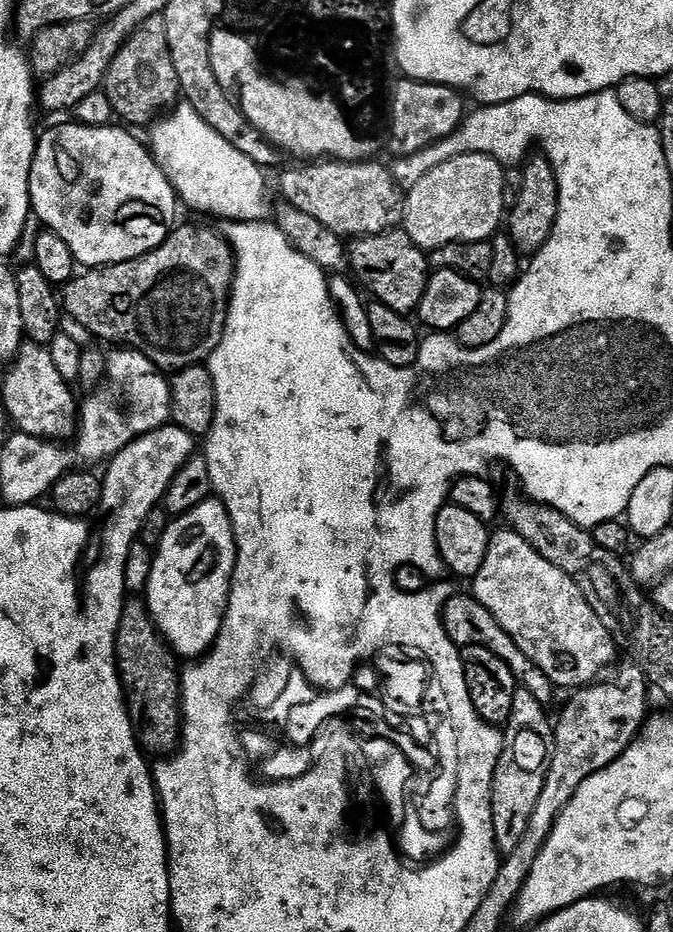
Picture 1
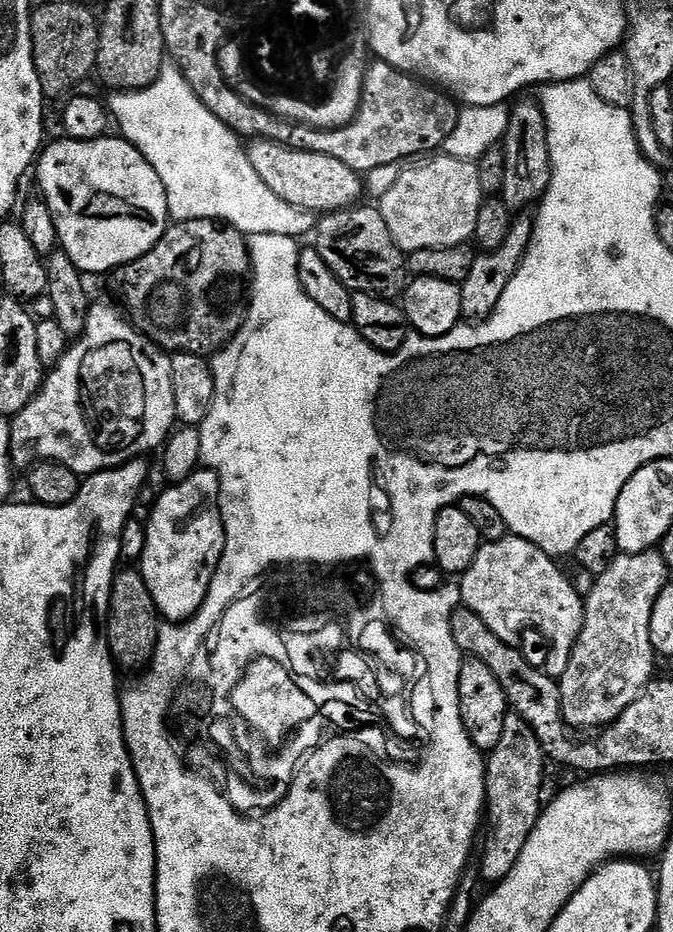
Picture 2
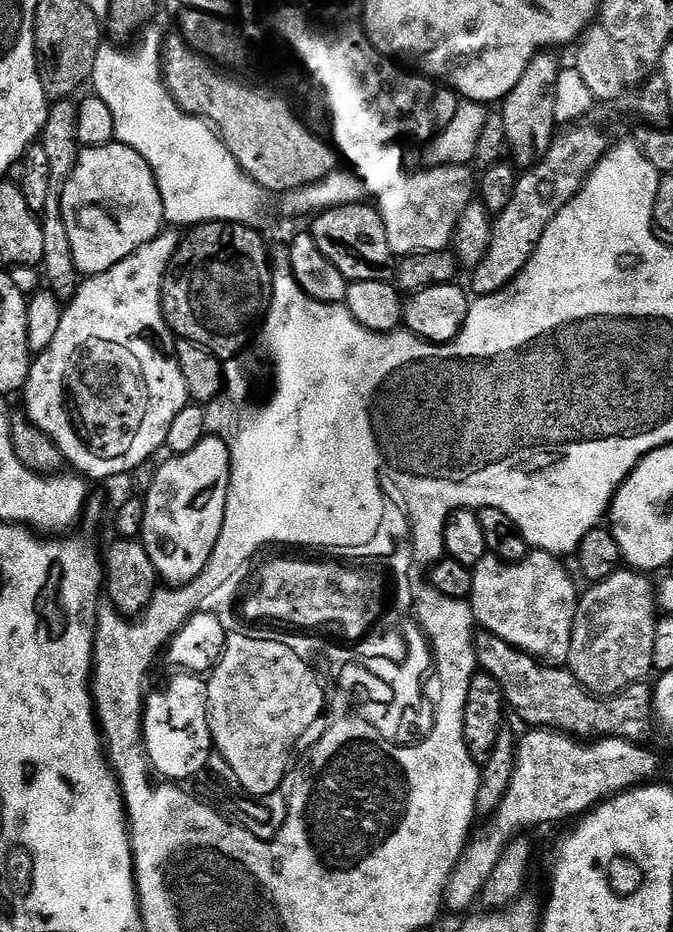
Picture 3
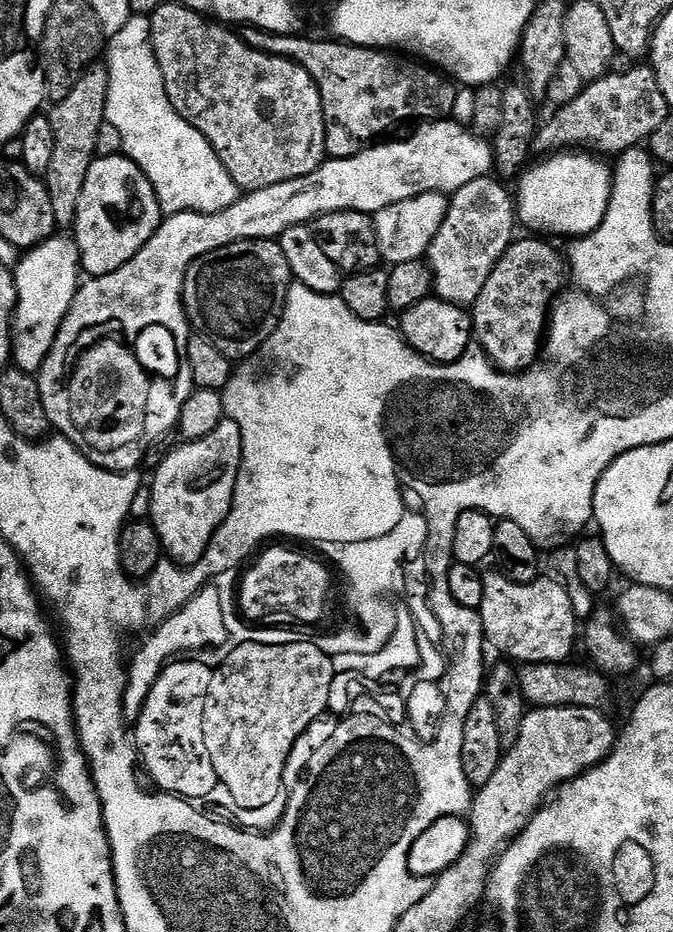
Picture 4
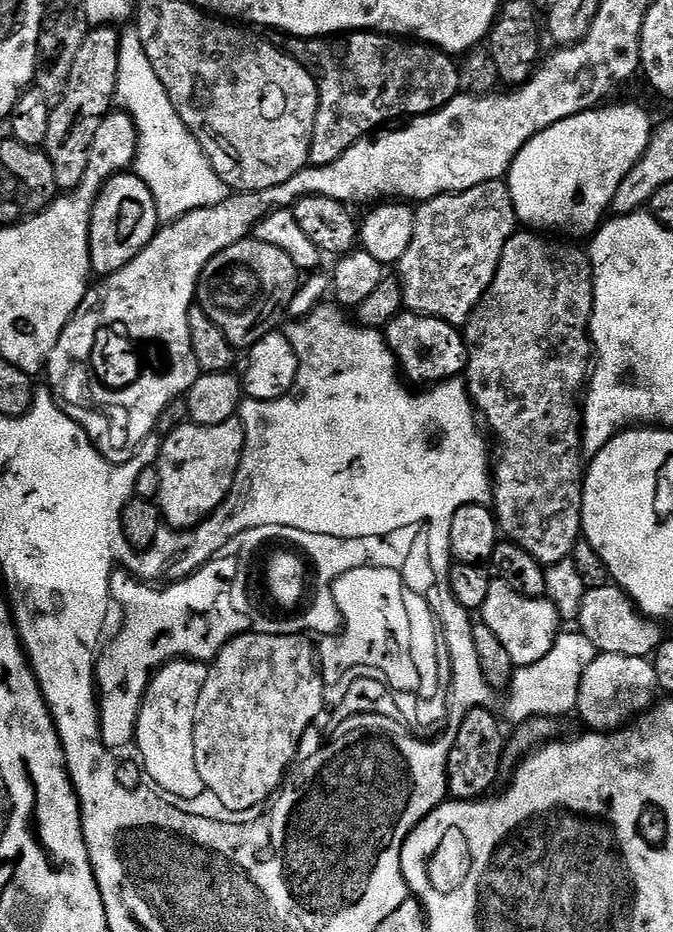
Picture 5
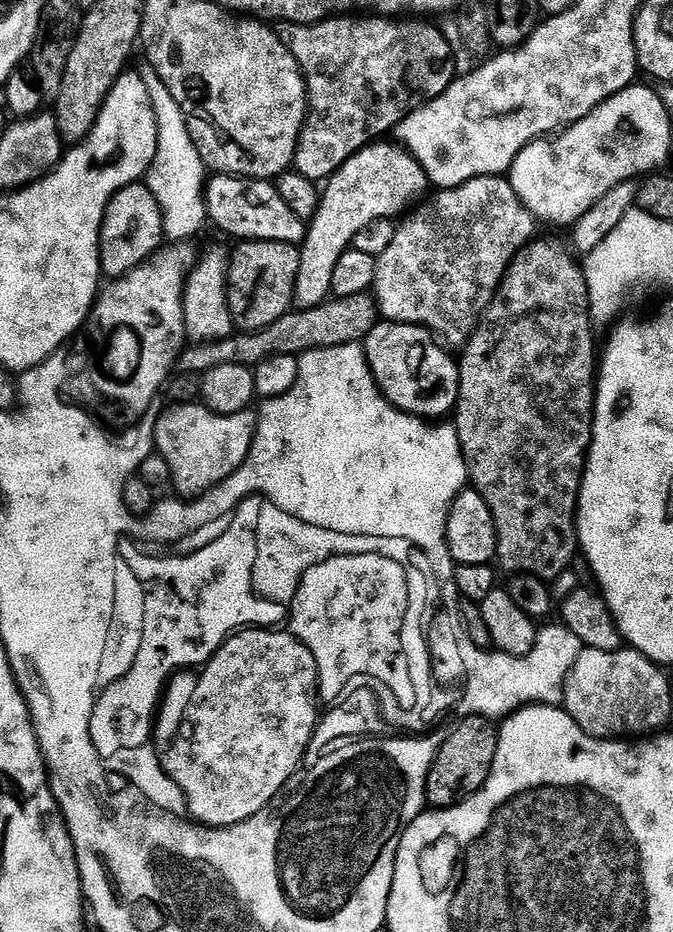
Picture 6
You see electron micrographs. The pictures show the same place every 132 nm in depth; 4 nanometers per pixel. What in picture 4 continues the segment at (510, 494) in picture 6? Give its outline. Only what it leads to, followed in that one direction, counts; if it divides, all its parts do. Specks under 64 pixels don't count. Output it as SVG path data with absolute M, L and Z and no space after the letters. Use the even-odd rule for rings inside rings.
M544 238L528 239L532 240L517 239L504 251L502 258L494 266L490 278L486 278L486 286L482 286L482 294L478 294L476 303L470 308L474 340L479 351L483 352L501 372L513 374L532 367L541 355L550 309L557 297L565 291L564 279L567 281L570 276L569 265L562 252L552 245L555 243Z

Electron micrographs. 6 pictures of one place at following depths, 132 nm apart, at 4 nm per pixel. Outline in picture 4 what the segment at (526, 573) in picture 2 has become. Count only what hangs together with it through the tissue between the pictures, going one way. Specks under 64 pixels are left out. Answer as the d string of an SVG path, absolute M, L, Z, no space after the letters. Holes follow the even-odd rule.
M493 574L485 575L484 589L482 590L482 604L478 609L480 622L484 626L484 635L487 643L492 644L500 652L505 652L507 659L525 664L562 664L569 659L572 647L578 644L578 619L575 616L574 607L571 606L570 594L564 585L556 578L541 578L529 584L510 582L506 577Z

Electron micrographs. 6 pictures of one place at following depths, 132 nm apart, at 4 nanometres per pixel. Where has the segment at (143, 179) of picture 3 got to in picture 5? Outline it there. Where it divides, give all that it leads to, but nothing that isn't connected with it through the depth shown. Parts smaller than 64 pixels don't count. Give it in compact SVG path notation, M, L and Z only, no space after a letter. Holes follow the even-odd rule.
M127 171L108 179L92 207L90 222L90 258L97 277L122 270L152 240L158 231L155 211L154 198L139 176Z

